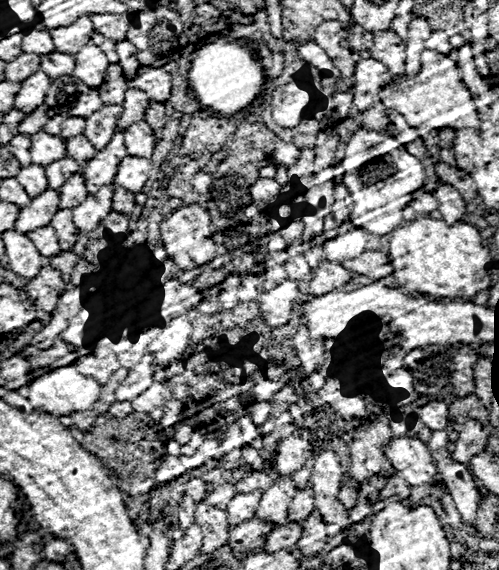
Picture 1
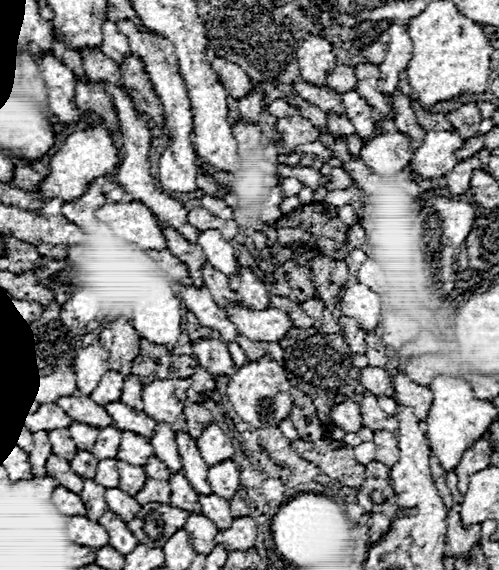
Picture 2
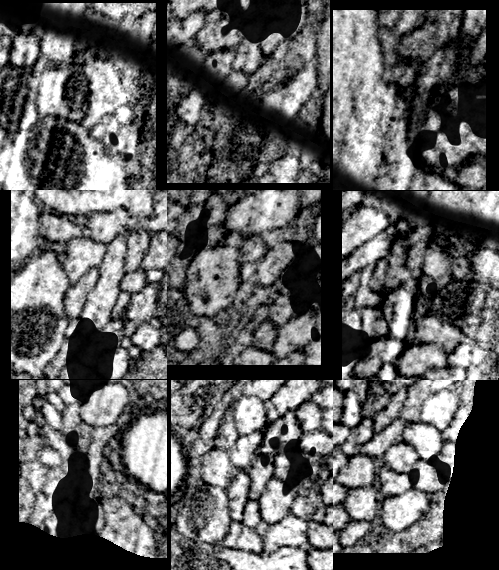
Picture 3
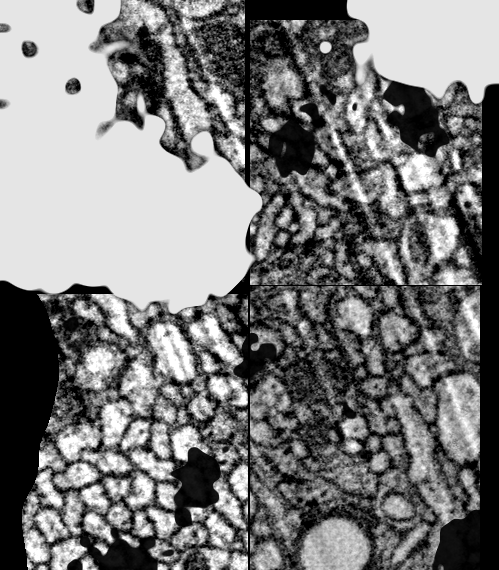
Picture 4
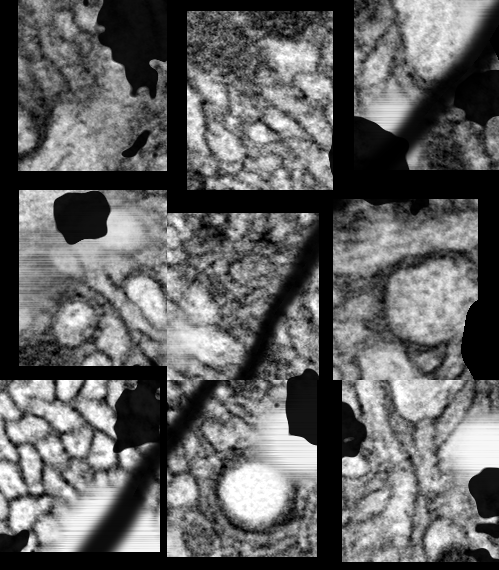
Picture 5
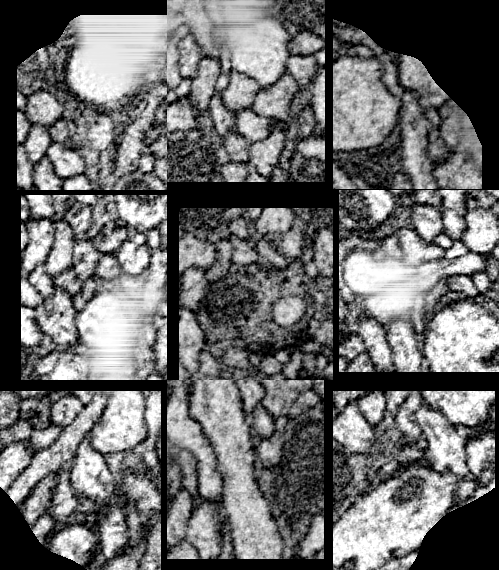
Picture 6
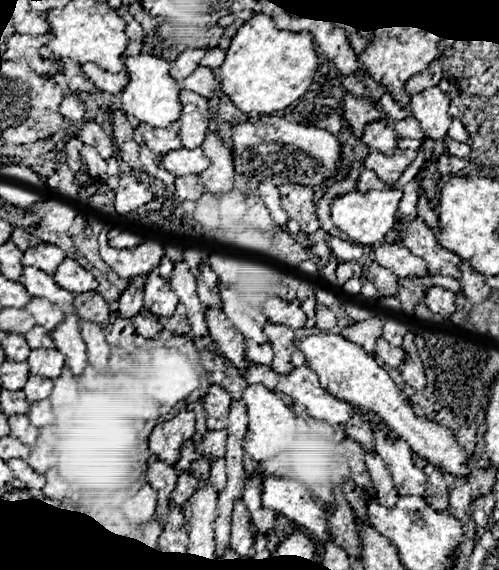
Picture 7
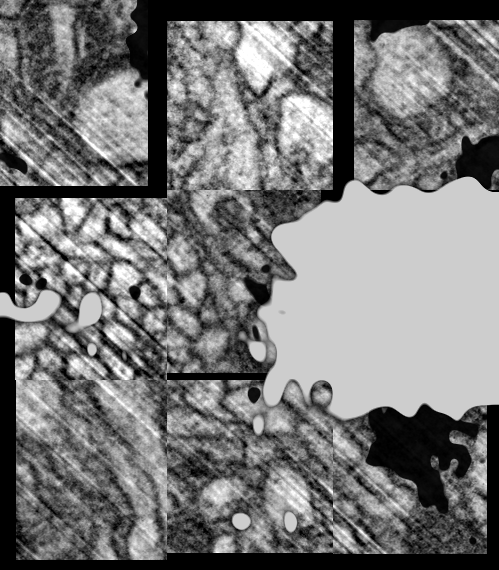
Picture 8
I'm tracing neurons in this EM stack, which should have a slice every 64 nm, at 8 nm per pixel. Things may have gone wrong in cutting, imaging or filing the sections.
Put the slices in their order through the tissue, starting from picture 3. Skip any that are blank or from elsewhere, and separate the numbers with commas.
3, 1, 5, 4, 2, 8, 6, 7

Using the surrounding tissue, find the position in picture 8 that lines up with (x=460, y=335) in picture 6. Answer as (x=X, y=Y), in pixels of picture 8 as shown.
(x=411, y=96)

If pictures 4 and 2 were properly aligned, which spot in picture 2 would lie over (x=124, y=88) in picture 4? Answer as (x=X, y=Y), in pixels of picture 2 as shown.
(x=141, y=49)

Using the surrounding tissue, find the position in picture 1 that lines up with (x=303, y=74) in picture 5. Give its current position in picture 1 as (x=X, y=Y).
(x=277, y=544)

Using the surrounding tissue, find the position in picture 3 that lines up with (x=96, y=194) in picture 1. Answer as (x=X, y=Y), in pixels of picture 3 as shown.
(x=289, y=352)

